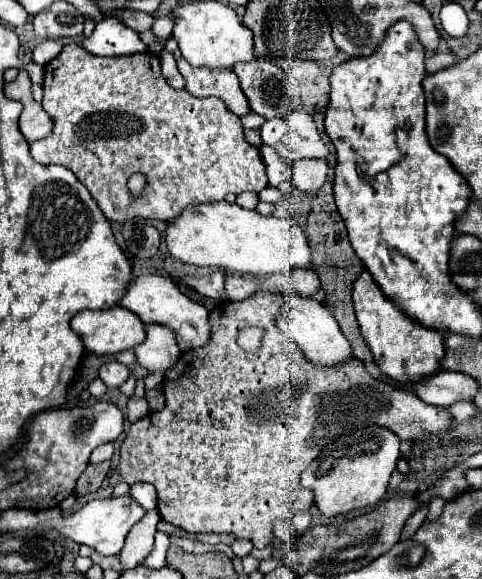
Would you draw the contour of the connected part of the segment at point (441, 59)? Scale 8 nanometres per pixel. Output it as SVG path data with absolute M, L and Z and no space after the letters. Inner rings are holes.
M434 53L432 57L426 59L426 73L432 75L440 69L446 69L446 67L454 65L454 63L456 63L456 57L452 53Z

